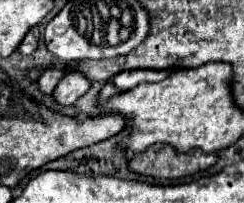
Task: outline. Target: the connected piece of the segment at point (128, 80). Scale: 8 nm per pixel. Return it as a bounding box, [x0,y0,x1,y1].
[113,70,169,90]

